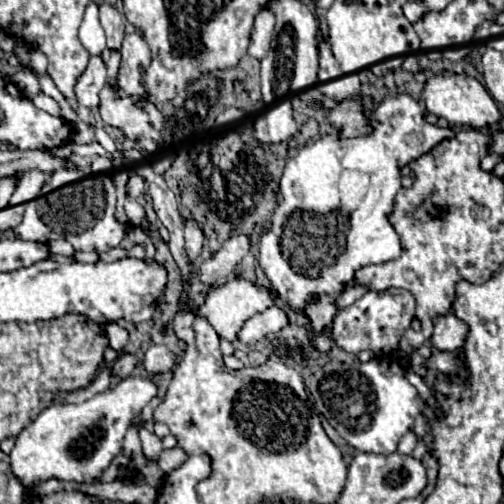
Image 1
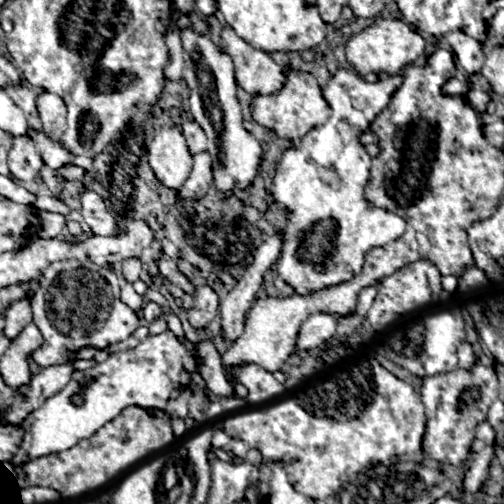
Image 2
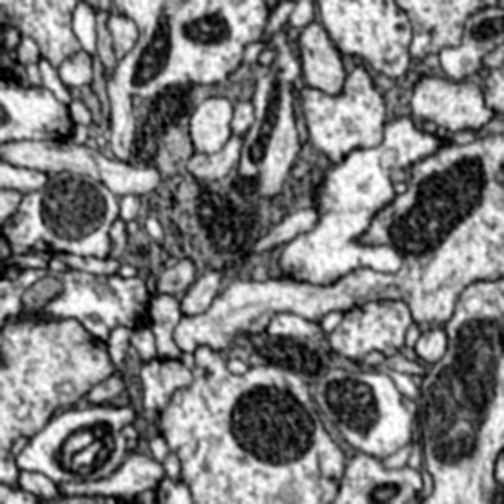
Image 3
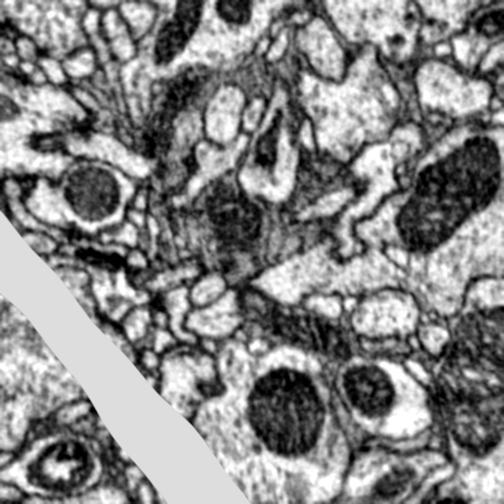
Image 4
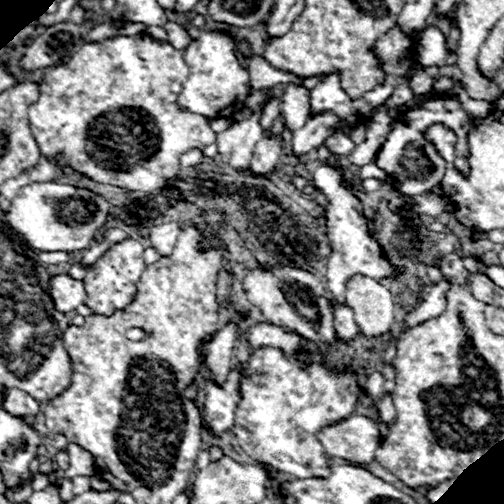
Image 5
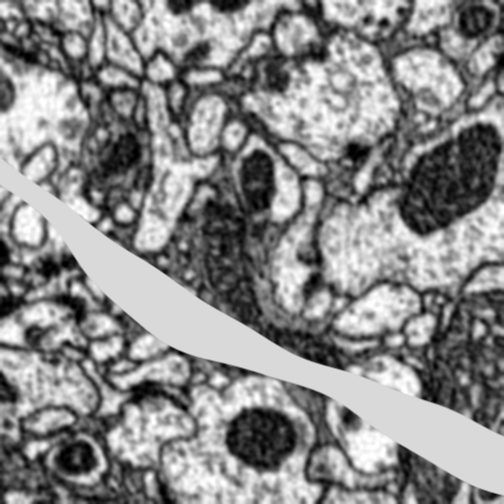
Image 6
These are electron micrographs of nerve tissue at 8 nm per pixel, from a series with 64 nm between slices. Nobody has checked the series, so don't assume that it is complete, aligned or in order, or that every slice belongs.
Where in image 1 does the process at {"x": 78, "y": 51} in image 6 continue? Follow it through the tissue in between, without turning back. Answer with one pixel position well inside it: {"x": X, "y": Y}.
{"x": 96, "y": 78}

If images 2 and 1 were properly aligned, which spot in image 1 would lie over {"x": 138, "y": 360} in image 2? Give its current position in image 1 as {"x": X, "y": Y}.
{"x": 100, "y": 275}

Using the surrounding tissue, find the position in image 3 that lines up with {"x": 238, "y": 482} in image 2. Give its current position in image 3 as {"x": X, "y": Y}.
{"x": 146, "y": 472}

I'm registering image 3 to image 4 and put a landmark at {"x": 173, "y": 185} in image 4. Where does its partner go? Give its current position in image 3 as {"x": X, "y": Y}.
{"x": 157, "y": 198}

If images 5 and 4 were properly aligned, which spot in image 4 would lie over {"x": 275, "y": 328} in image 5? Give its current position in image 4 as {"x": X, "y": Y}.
{"x": 297, "y": 173}

